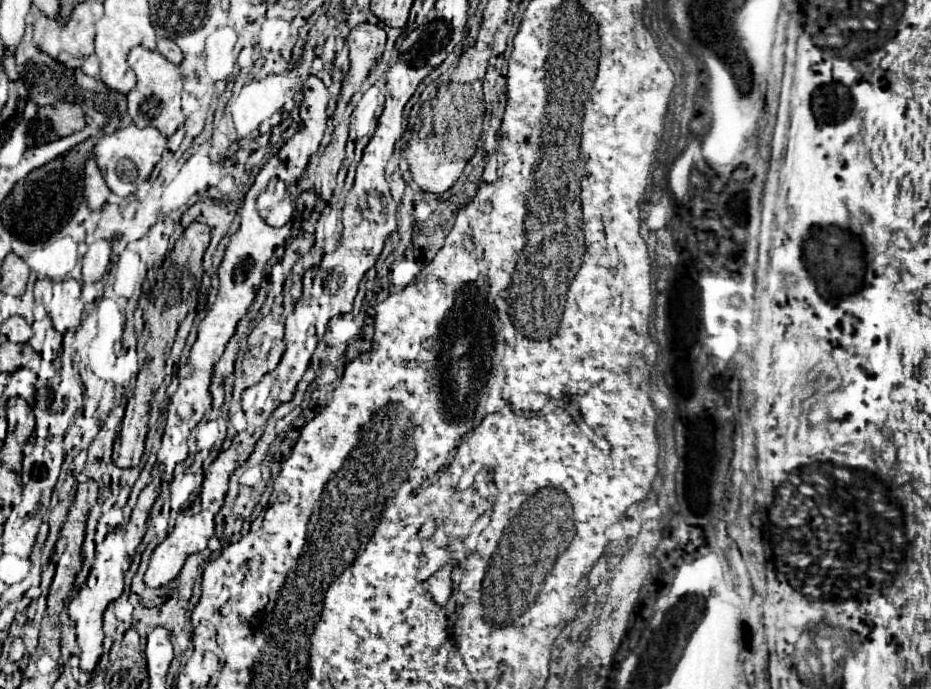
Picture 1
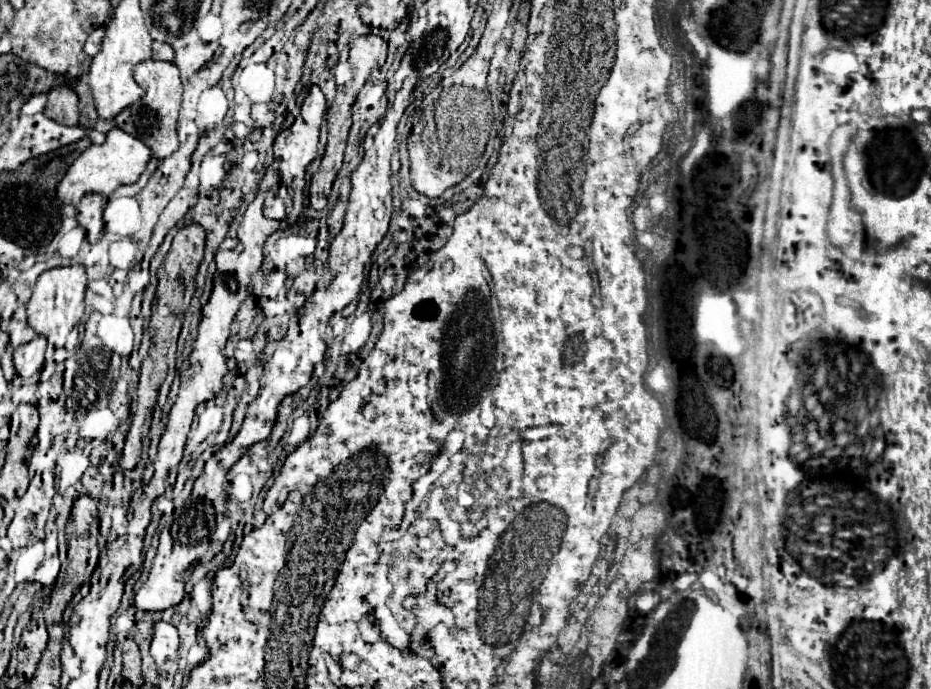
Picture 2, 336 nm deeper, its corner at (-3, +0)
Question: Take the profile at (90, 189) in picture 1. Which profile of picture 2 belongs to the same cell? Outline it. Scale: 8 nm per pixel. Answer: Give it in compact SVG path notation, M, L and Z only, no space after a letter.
M85 195L77 205L77 221L87 233L89 243L97 243L103 237L103 195Z

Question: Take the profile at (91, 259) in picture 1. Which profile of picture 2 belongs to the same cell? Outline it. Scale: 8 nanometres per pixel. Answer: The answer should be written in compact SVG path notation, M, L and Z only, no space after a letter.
M69 265L69 267L53 267L49 271L43 271L43 275L37 279L41 285L33 287L33 295L27 303L27 319L29 325L47 339L47 343L55 349L75 349L79 345L77 327L83 317L83 295L87 285L87 273L81 265Z

